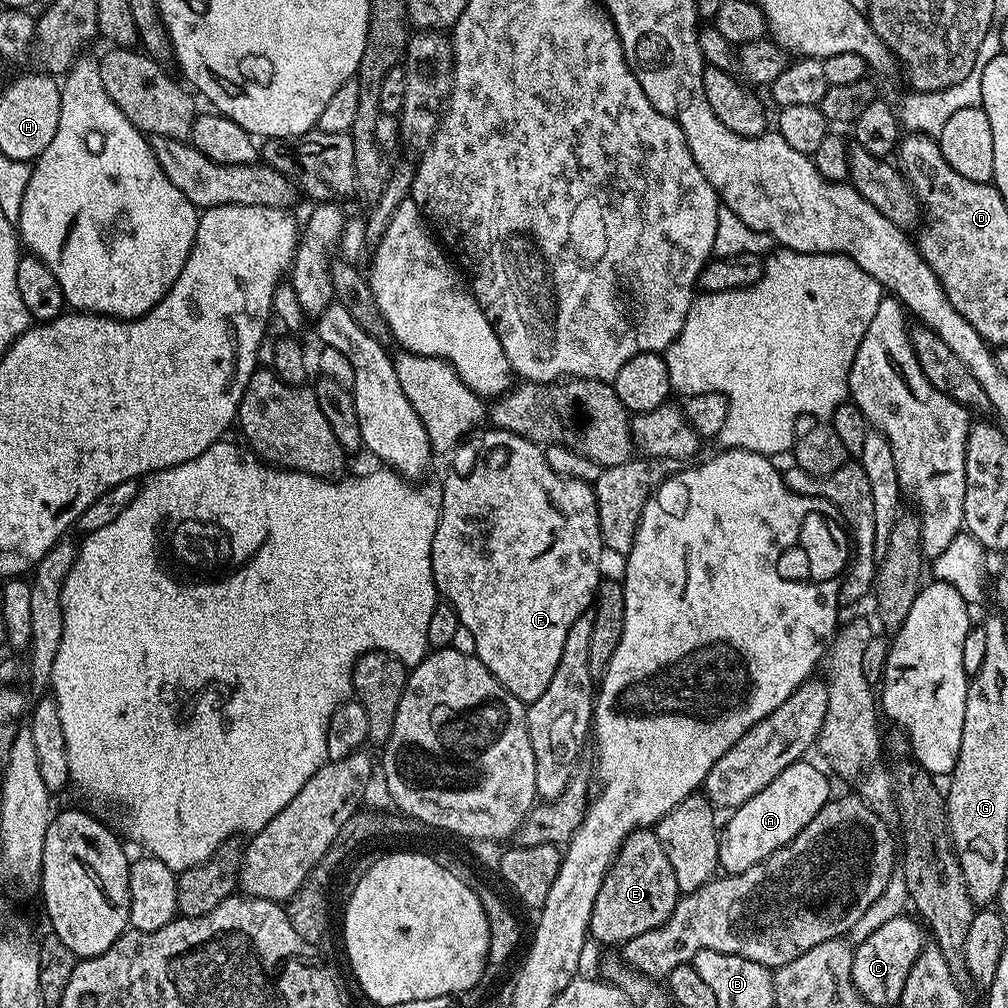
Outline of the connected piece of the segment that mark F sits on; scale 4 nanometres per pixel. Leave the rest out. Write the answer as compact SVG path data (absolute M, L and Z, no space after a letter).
M488 430L488 433L480 440L480 457L477 458L476 465L465 476L448 476L442 480L440 517L438 530L434 533L432 550L432 573L436 591L447 603L454 606L460 619L460 626L474 634L475 656L483 662L486 670L490 670L490 674L494 674L494 678L498 678L501 686L510 690L514 698L524 701L525 705L534 703L542 694L542 690L550 686L550 678L554 678L558 658L562 658L562 646L566 642L566 634L570 634L570 626L574 626L574 622L578 622L578 618L593 607L596 590L600 587L602 579L600 559L603 556L606 556L606 549L598 522L595 487L581 480L562 478L554 474L554 470L550 470L550 462L546 462L543 447L537 441L528 439L527 436Z

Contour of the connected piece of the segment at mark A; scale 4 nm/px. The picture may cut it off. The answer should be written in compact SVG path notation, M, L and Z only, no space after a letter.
M805 758L786 766L786 770L782 770L766 790L754 794L750 802L729 815L732 817L728 825L722 828L719 862L719 867L727 875L742 874L742 870L750 870L750 866L760 864L767 856L786 846L804 829L806 822L828 804L833 795L833 781L823 767L815 768L810 761Z

